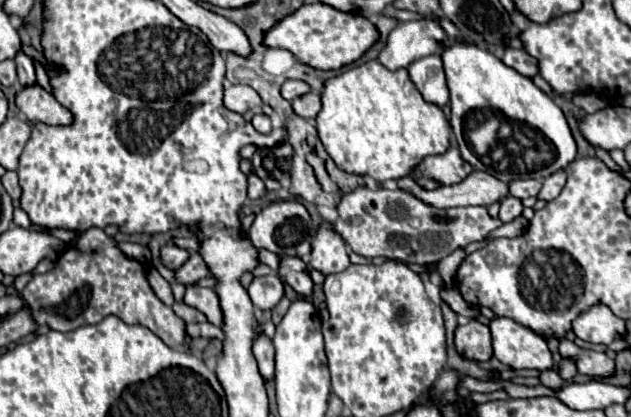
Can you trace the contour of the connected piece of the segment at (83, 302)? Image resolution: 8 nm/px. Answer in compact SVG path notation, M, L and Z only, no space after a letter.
M90 227L88 231L84 231L66 251L64 255L60 255L60 259L56 261L54 269L50 269L44 275L34 275L28 285L22 291L22 297L26 301L26 305L30 307L34 319L38 325L48 325L50 329L56 331L72 331L76 327L82 325L92 325L92 323L100 323L104 317L108 315L116 315L120 317L124 323L130 325L144 325L148 327L156 337L160 337L168 347L180 347L184 343L186 337L186 325L184 321L170 309L166 307L150 289L144 267L136 261L136 259L128 259L114 243L112 237L108 237L102 229L98 227Z

